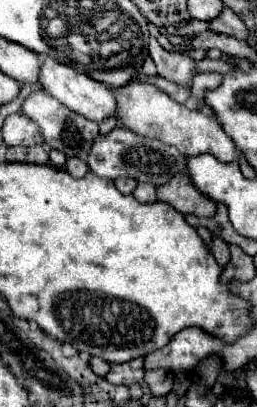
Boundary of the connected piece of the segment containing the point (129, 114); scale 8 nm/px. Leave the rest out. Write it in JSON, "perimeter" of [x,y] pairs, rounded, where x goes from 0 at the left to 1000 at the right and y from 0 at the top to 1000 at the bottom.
{"perimeter":[[[498,199],[490,209],[428,219],[428,224],[451,243],[444,287],[459,307],[482,307],[482,317],[529,332],[568,332],[568,342],[623,342],[630,351],[685,361],[724,386],[817,376],[872,400],[895,400],[918,391],[926,376],[903,342],[872,327],[872,317],[833,287],[809,287],[786,273],[724,268],[708,253],[685,253],[654,229],[623,224],[599,204]]]}

